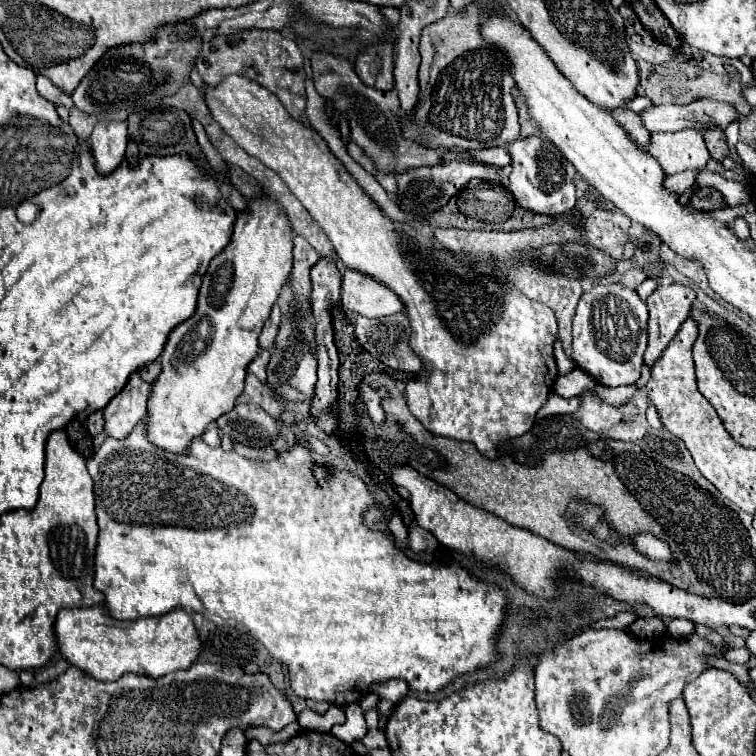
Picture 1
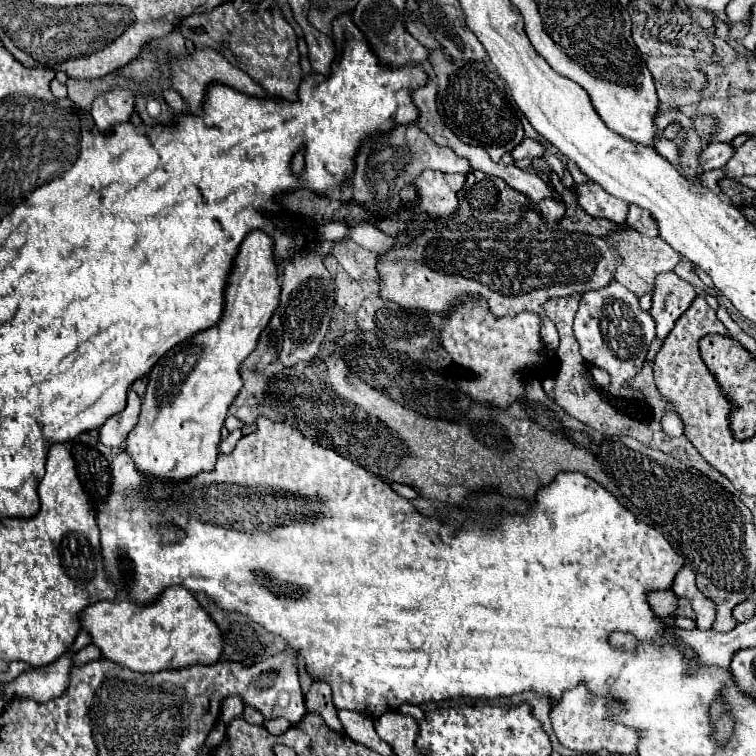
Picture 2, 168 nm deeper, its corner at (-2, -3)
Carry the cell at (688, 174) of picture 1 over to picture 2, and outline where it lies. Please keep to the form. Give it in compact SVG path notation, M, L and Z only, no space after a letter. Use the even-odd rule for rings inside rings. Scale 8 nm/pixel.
M714 143L708 145L708 149L704 149L700 153L700 167L702 171L712 171L712 169L720 169L722 165L726 165L726 161L734 155L734 149L730 143Z

